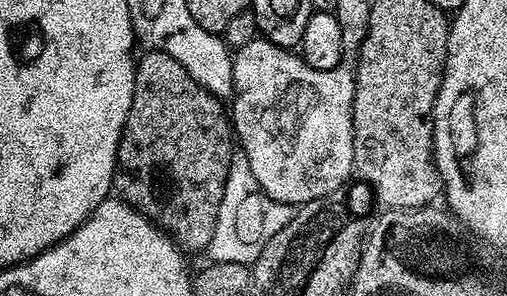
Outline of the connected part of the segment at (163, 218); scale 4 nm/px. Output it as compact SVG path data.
M148 51L145 57L135 62L136 78L134 95L130 103L130 115L120 136L120 146L116 152L116 170L112 176L115 196L128 202L133 209L148 218L152 224L167 233L189 254L207 250L212 242L214 227L218 219L218 207L226 187L228 169L234 160L234 130L226 112L226 105L206 87L192 78L190 71L170 59L170 55Z

